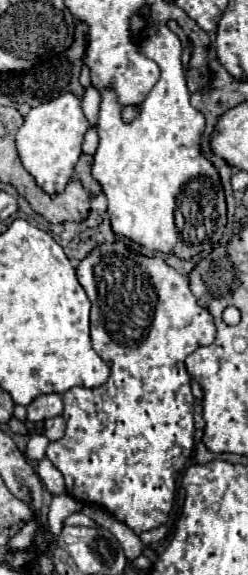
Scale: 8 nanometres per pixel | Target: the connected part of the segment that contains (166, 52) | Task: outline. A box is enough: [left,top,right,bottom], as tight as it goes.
[93,24,225,258]

